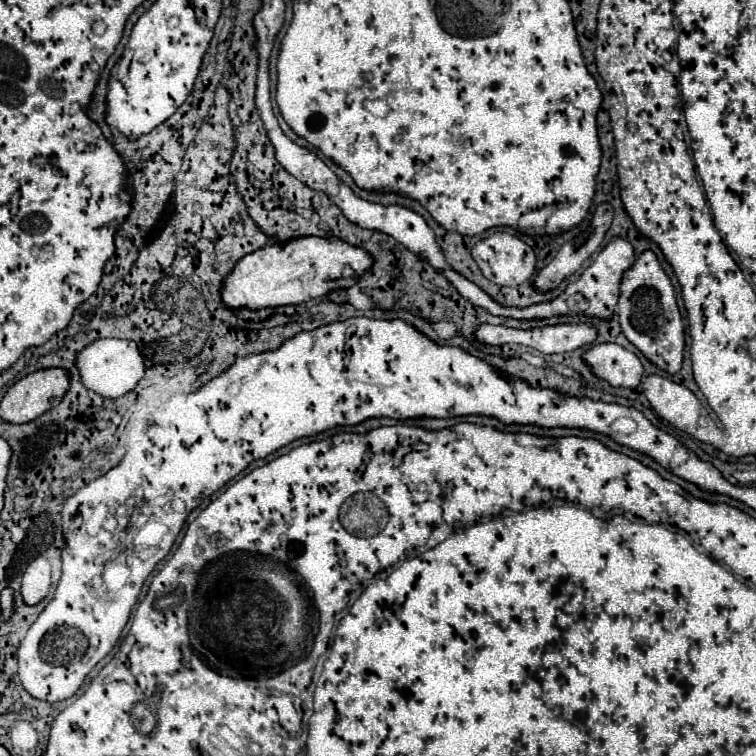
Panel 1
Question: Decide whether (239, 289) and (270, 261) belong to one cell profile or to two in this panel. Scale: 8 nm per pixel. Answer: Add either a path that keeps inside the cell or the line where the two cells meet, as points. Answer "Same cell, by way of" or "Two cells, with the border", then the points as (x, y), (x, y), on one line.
Same cell, by way of (255, 276)

